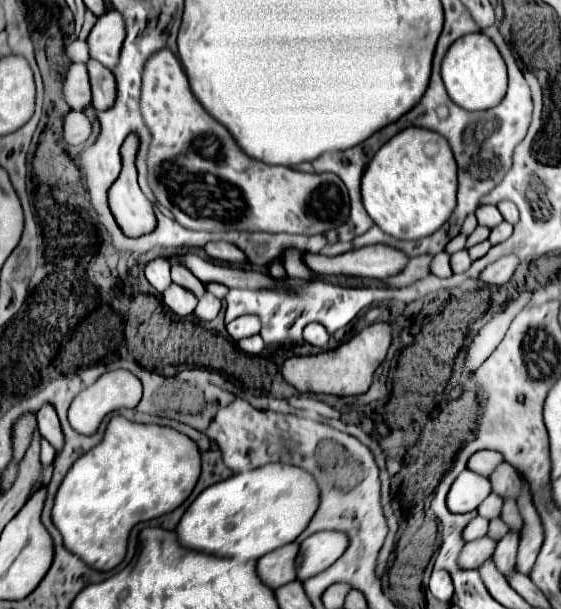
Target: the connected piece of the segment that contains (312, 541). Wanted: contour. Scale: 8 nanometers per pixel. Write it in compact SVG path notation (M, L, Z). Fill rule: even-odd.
M318 531L302 541L300 553L296 557L296 575L304 583L306 579L314 577L328 569L348 547L348 539L344 533L338 531Z

